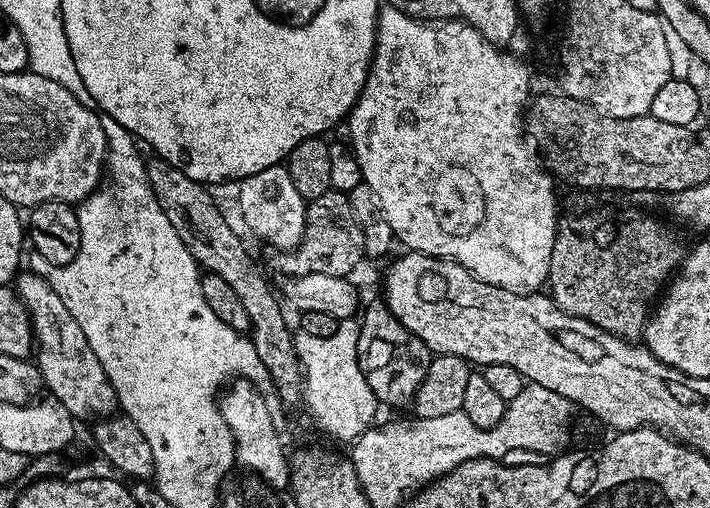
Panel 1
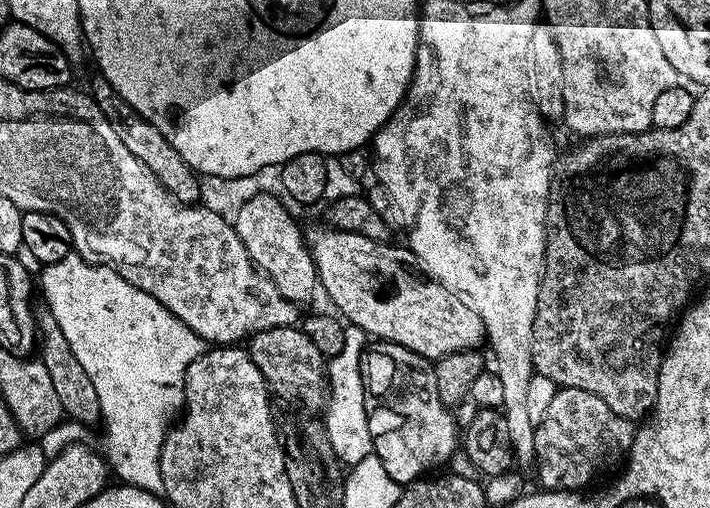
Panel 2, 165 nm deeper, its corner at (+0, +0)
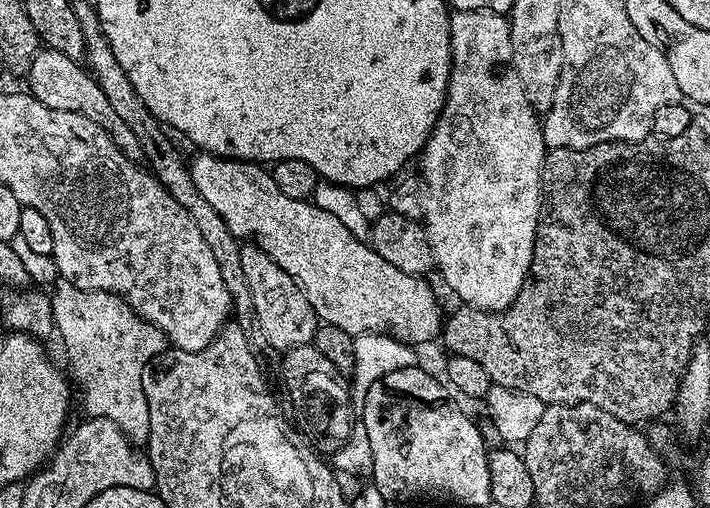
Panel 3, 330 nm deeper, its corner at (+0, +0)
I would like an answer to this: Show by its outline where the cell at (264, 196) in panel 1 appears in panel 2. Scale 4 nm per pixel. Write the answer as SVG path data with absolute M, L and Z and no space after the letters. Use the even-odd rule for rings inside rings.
M262 190L256 197L250 198L238 213L236 233L238 238L242 238L242 246L246 246L257 269L274 282L276 289L287 300L300 306L303 300L318 292L316 263L308 250L305 233L302 228L300 232L291 214L284 209L285 201L281 200L271 196L268 190Z

